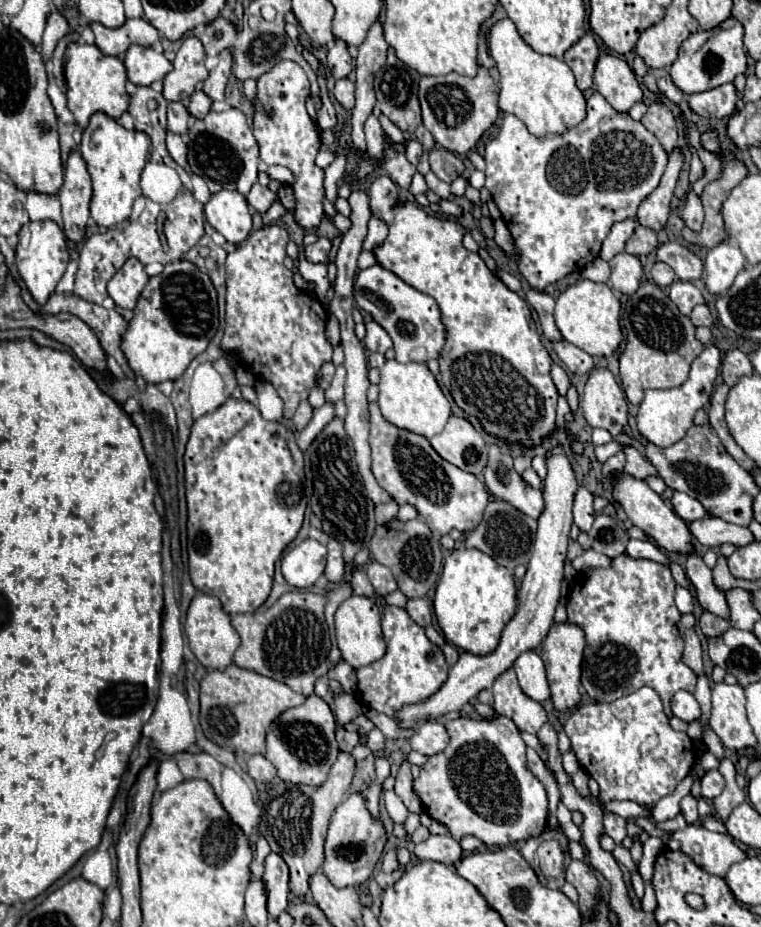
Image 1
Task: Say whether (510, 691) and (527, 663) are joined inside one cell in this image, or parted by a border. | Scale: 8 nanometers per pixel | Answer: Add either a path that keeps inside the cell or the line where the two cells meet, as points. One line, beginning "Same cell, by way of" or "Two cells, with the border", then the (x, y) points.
Two cells, with the border (512, 668), (515, 670), (519, 685), (521, 686), (523, 693), (525, 693), (527, 697), (533, 699), (533, 701), (538, 701), (539, 703), (542, 703)

